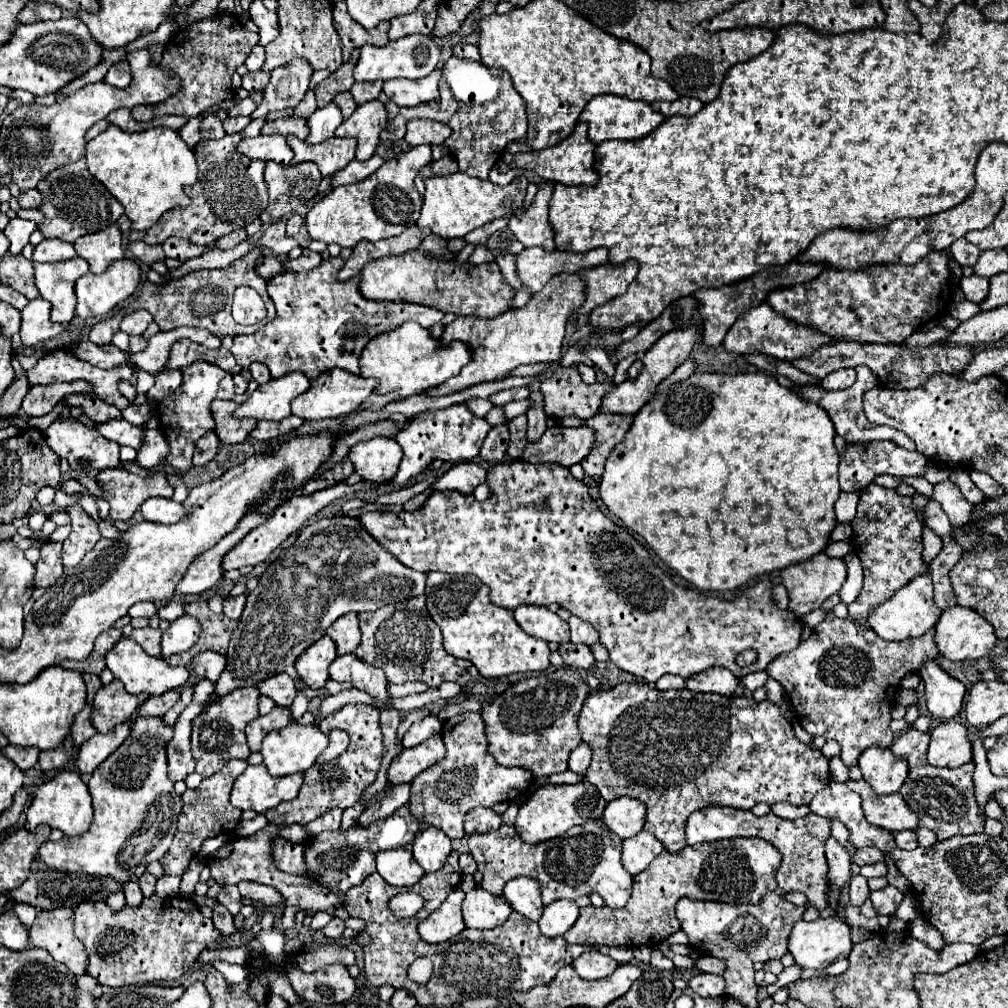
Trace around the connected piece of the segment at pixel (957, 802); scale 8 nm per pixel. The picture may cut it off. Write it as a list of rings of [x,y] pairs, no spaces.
[[[909,728],[891,746],[893,754],[909,762],[909,776],[899,792],[907,806],[919,816],[919,826],[933,830],[939,840],[983,832],[983,816],[979,814],[973,794],[973,762],[963,764],[961,768],[933,768],[925,756],[925,736],[929,734]]]

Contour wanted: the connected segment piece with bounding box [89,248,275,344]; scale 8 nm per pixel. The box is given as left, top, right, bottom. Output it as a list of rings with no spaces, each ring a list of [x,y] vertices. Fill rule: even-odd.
[[[253,248],[243,258],[235,260],[233,264],[229,264],[227,268],[219,268],[219,270],[195,270],[195,272],[185,274],[183,278],[171,280],[165,286],[157,286],[157,284],[145,282],[143,288],[141,288],[139,298],[135,298],[129,306],[121,308],[113,318],[101,320],[101,322],[97,322],[91,328],[89,340],[95,342],[95,344],[111,344],[111,338],[115,336],[115,332],[119,332],[119,324],[121,324],[123,316],[129,314],[129,312],[133,312],[133,310],[147,310],[155,318],[155,322],[159,324],[161,330],[173,330],[173,328],[179,328],[179,326],[195,326],[195,328],[205,328],[205,330],[209,330],[211,334],[215,334],[219,338],[257,332],[259,328],[263,328],[263,324],[267,324],[269,320],[275,318],[275,306],[273,306],[271,298],[267,296],[267,280],[261,278],[257,274],[257,270],[255,270],[255,260],[257,260],[259,254],[261,254],[261,250]],[[237,286],[251,286],[265,300],[265,304],[267,304],[267,318],[261,324],[241,326],[241,324],[237,324],[233,320],[233,316],[231,316],[231,296],[233,296],[233,292],[235,292]]]

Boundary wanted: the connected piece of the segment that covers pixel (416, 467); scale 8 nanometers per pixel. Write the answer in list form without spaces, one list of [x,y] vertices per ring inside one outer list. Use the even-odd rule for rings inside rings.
[[[455,404],[445,410],[427,412],[423,416],[417,414],[415,420],[407,424],[395,438],[399,446],[403,448],[403,460],[391,484],[405,486],[419,472],[425,472],[435,460],[453,460],[453,462],[473,460],[475,456],[479,456],[479,448],[483,446],[483,440],[489,430],[491,426],[483,418],[477,418],[475,414],[471,414],[465,404]]]

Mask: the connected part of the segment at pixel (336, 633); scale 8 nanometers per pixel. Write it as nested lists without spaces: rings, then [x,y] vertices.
[[[351,612],[347,616],[341,616],[327,628],[327,636],[337,644],[337,654],[349,654],[353,652],[361,642],[361,630],[359,630],[359,614]]]

